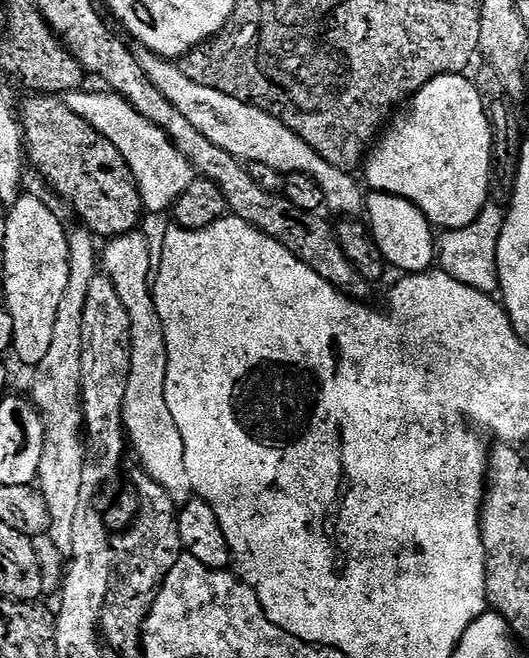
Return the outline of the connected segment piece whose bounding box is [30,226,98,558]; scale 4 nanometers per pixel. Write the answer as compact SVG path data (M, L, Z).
M83 226L68 232L70 250L70 282L54 318L54 338L50 350L34 366L30 399L44 423L42 462L36 479L40 493L46 498L50 514L46 535L65 558L71 557L74 546L74 517L80 505L82 470L84 469L84 407L80 405L80 375L82 374L82 310L86 310L86 294L90 282L98 275L97 237Z

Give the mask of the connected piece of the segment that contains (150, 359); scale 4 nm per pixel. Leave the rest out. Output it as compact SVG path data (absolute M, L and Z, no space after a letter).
M143 231L127 232L121 236L111 237L102 248L102 268L114 282L126 312L130 314L132 330L132 353L130 354L130 378L126 382L126 398L124 399L124 430L127 443L140 458L142 471L177 505L184 505L193 499L190 473L186 471L186 446L182 442L182 434L178 430L178 422L174 422L174 414L170 414L170 406L166 406L166 366L168 365L168 347L166 334L162 326L162 318L158 318L156 299L152 296L154 287L154 248L143 236Z

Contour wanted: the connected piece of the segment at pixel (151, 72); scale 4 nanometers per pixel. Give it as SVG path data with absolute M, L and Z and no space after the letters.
M141 51L138 59L150 82L154 82L154 86L162 90L162 94L166 94L166 98L174 102L174 107L191 122L194 130L210 138L214 146L222 146L226 154L236 157L241 162L262 162L265 166L274 166L274 170L285 174L297 172L314 178L314 182L322 186L327 211L337 212L337 217L356 218L365 211L365 185L359 179L356 181L352 177L355 175L349 169L330 166L326 158L317 154L301 136L294 134L294 130L290 130L277 116L271 116L269 112L263 112L261 108L242 102L238 98L230 98L230 94L222 94L222 90L214 90L210 86L202 86L186 78L179 63L158 56L154 52Z

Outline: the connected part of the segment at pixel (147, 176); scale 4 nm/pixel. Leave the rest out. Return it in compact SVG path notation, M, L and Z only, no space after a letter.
M111 90L84 91L63 93L62 98L66 106L70 106L70 110L78 114L78 118L86 118L86 122L94 126L94 130L98 130L107 140L114 142L114 146L118 146L122 158L126 158L140 186L140 197L145 209L149 213L164 212L167 208L169 211L182 194L182 190L186 190L186 186L190 186L190 182L194 179L194 172L189 167L187 157L176 149L167 132L151 124L115 92Z

